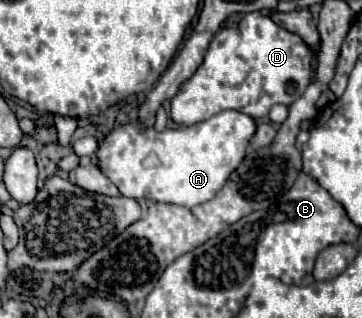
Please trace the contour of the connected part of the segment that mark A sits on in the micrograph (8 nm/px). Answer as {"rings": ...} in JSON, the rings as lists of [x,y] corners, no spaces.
{"rings":[[[221,111],[191,127],[167,127],[163,131],[155,131],[153,127],[141,129],[141,125],[133,119],[109,131],[97,143],[95,157],[101,173],[117,185],[121,195],[131,199],[151,199],[151,201],[163,201],[181,207],[195,207],[213,199],[215,193],[225,185],[229,175],[243,161],[245,149],[253,133],[255,133],[255,121],[239,111]]]}

